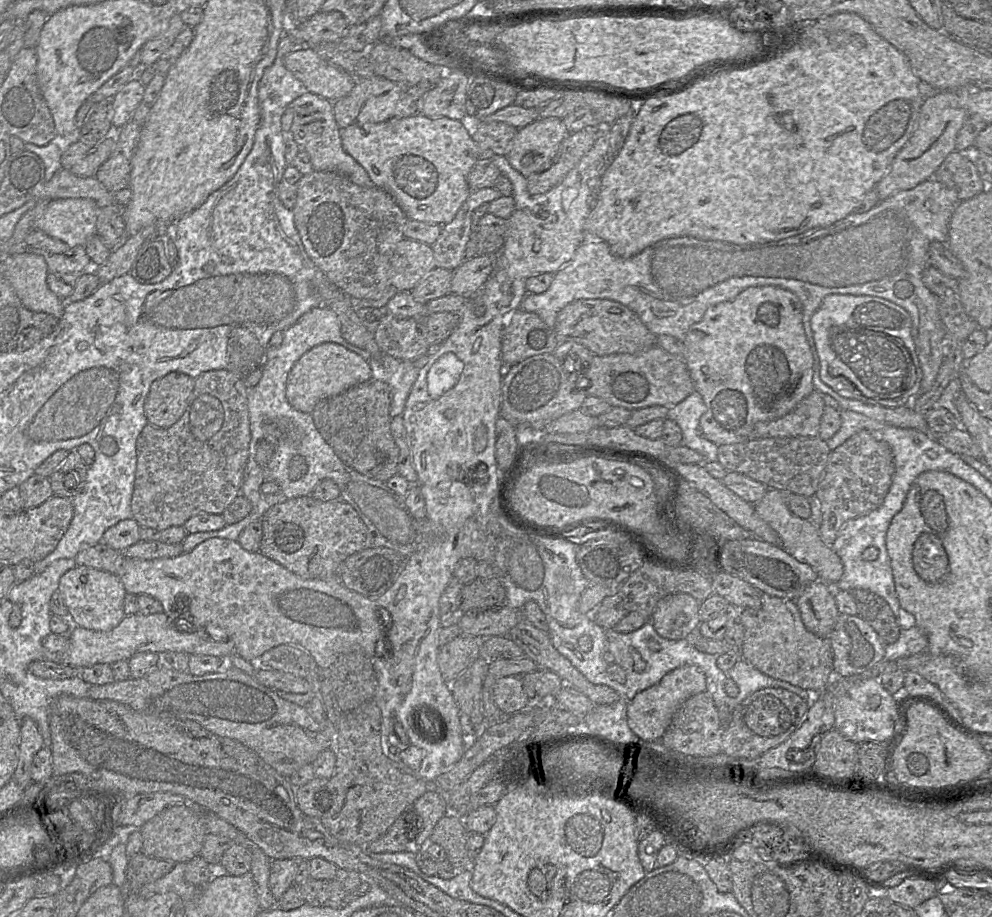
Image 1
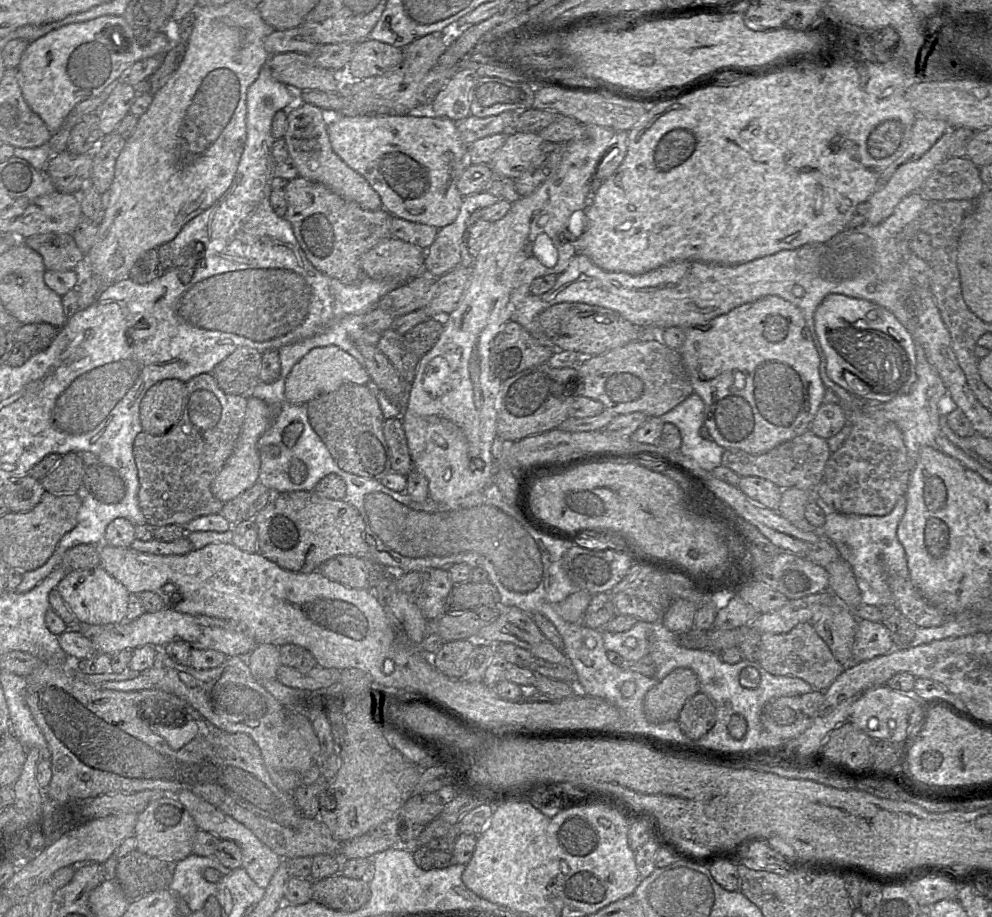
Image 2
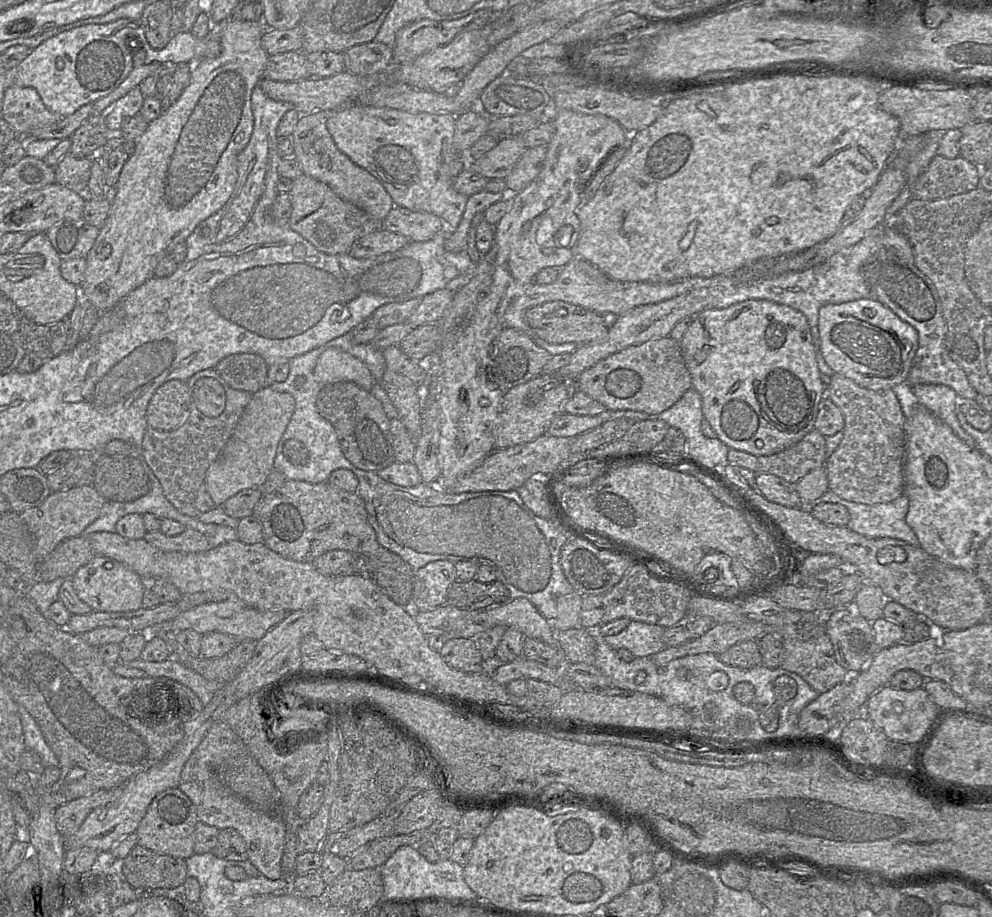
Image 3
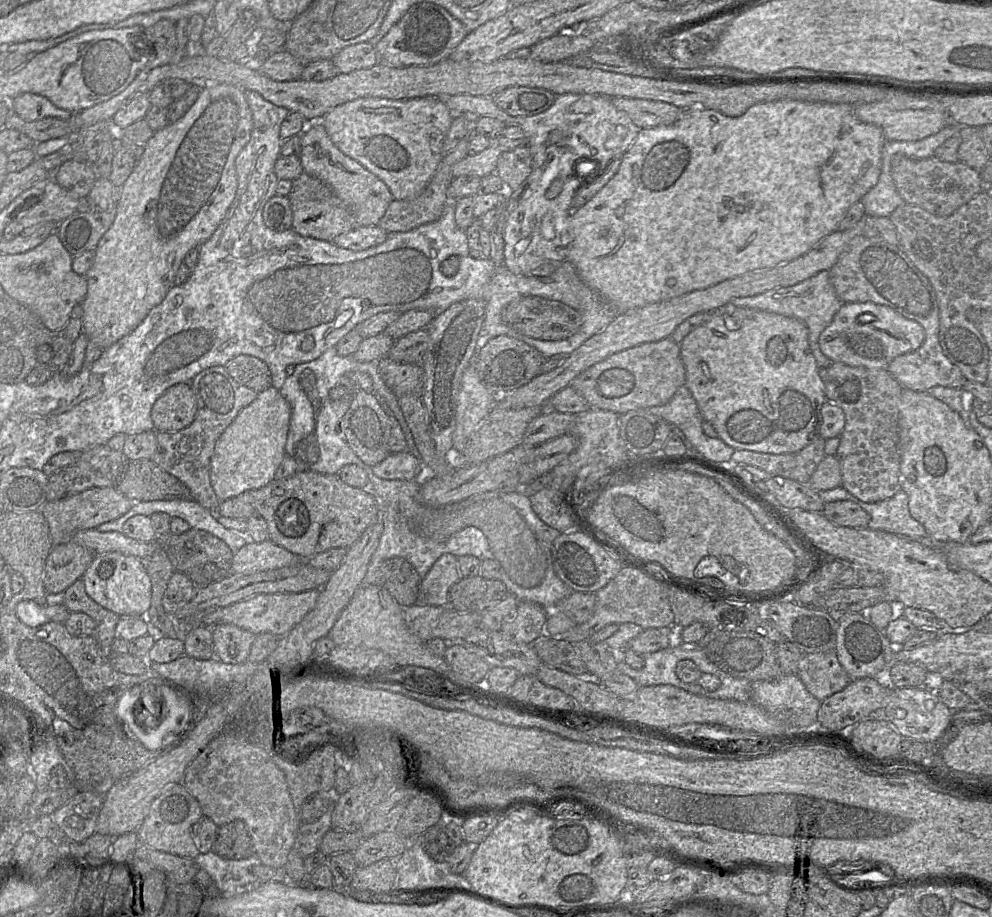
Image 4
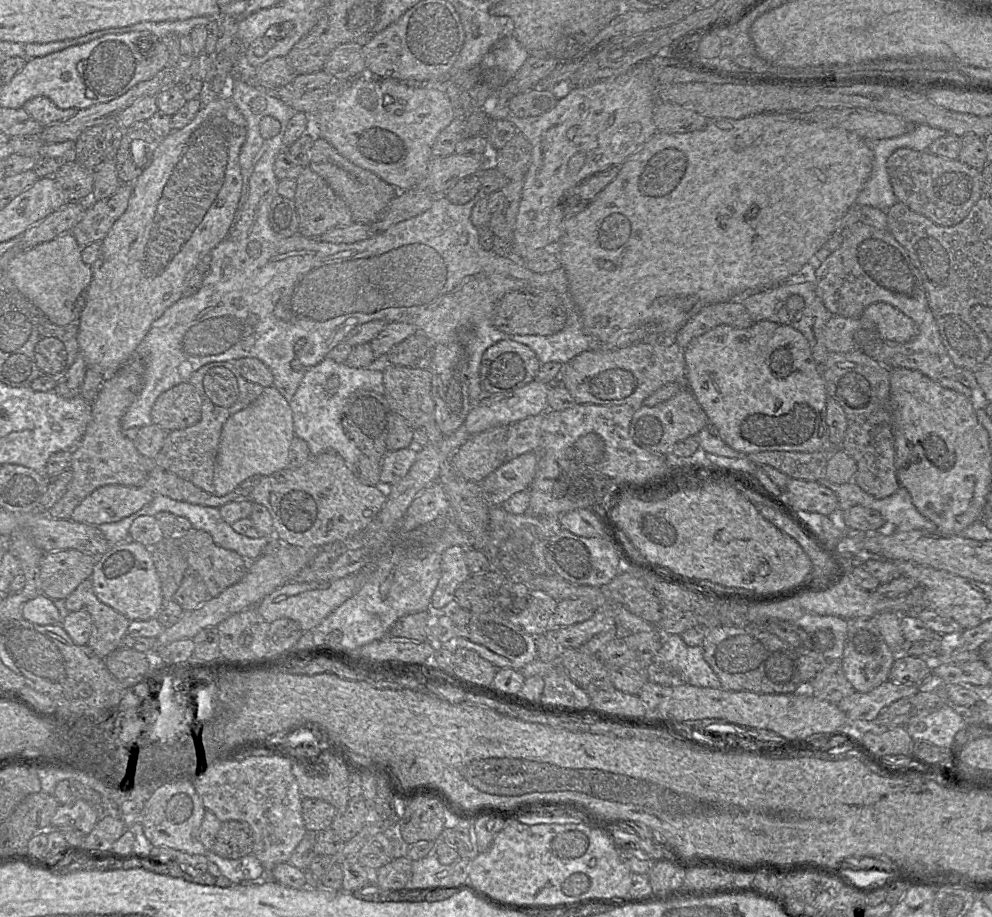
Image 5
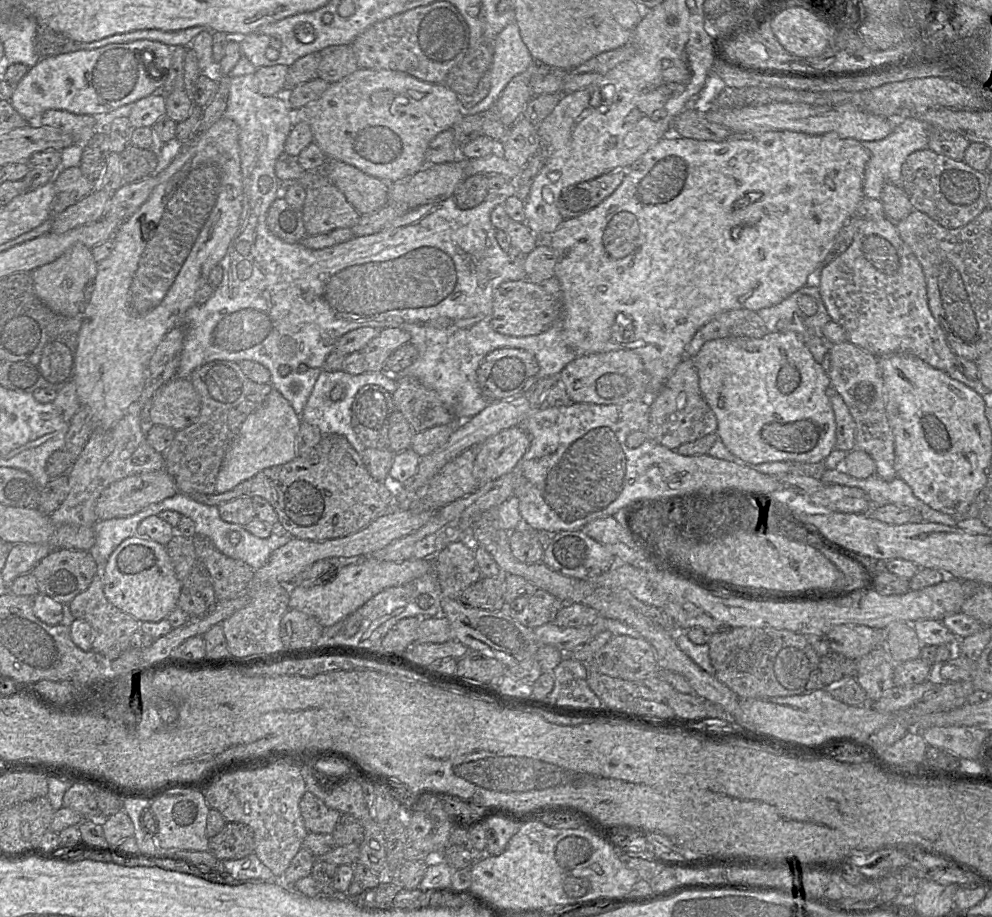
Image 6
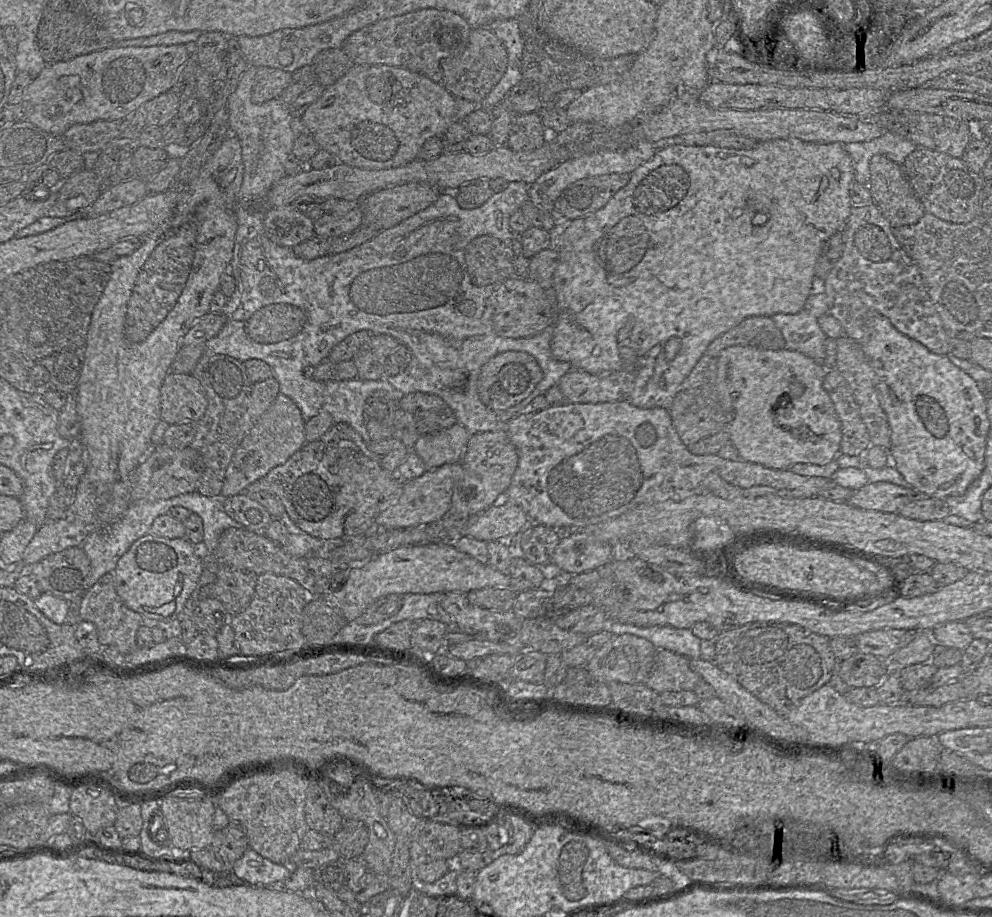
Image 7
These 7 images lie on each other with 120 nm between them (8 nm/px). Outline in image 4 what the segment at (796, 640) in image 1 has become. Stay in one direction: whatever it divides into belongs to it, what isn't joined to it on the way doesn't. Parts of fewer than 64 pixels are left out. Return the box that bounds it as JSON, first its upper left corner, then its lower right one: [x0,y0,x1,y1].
[796,650,851,701]

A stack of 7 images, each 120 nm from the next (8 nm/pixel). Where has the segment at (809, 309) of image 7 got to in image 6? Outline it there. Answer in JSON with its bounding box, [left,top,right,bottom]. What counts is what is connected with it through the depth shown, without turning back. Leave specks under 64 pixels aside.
[757,285,833,364]

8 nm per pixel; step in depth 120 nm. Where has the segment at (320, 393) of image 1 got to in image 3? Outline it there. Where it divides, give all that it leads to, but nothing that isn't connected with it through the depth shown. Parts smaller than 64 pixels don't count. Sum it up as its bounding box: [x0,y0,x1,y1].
[314,348,375,391]

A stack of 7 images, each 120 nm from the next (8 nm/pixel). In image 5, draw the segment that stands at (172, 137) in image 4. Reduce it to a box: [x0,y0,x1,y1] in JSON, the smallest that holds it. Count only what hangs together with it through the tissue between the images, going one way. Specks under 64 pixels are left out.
[78,96,247,380]

